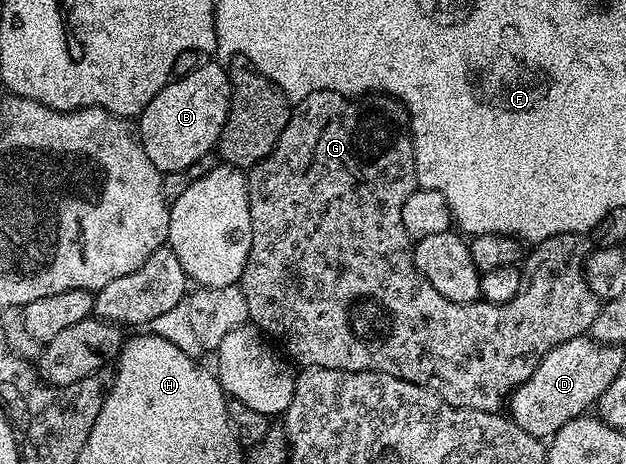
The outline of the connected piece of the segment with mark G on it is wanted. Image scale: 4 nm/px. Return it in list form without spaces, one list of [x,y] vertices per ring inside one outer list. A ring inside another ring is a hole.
[[[322,90],[295,101],[292,116],[288,119],[286,130],[282,130],[275,150],[265,160],[253,166],[247,173],[247,178],[252,241],[248,261],[240,275],[239,286],[242,294],[246,294],[248,319],[265,337],[271,338],[277,345],[284,344],[283,351],[304,368],[394,374],[394,378],[402,378],[406,382],[414,382],[418,386],[430,389],[446,402],[450,402],[450,406],[483,412],[500,412],[513,390],[522,386],[522,382],[526,382],[526,378],[530,378],[534,370],[538,370],[538,362],[542,362],[542,358],[546,358],[546,354],[550,354],[554,346],[562,346],[562,342],[570,342],[570,338],[585,335],[591,329],[594,318],[598,318],[602,302],[594,294],[594,290],[590,290],[588,279],[584,276],[584,262],[590,251],[590,240],[583,232],[551,236],[543,240],[539,246],[533,247],[522,261],[518,294],[514,294],[514,298],[510,298],[510,302],[505,304],[450,302],[450,298],[442,298],[442,294],[438,294],[438,290],[434,290],[434,286],[426,282],[424,275],[414,266],[412,257],[414,241],[406,234],[402,218],[406,198],[410,198],[410,194],[414,194],[418,187],[416,152],[412,148],[408,112],[403,104],[392,96],[368,94],[363,98],[349,98],[337,92]]]

